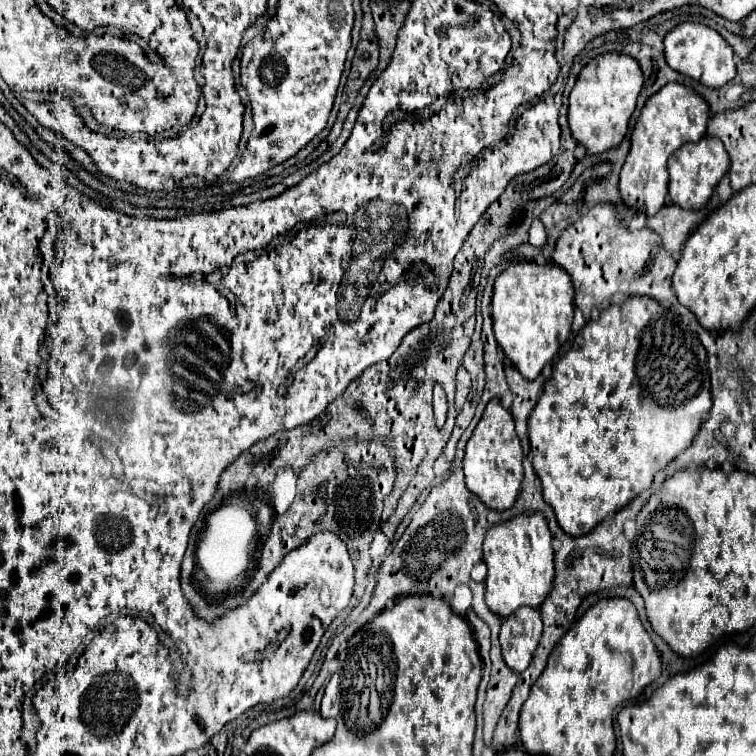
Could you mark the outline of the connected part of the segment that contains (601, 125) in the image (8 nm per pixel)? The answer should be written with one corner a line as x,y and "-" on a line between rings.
604,53
592,59
576,79
570,93
568,125
572,137
586,147
588,153
598,155
612,147
618,147
626,135
628,121
636,109
636,99
642,89
644,77
640,65
632,57
622,53

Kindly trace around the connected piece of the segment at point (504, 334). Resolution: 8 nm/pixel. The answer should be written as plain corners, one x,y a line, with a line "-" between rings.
512,263
494,283
494,333
504,355
528,379
536,379
546,363
568,343
574,319
574,287
564,269
552,263

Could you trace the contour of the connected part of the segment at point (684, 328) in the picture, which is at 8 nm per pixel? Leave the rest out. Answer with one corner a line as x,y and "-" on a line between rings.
628,297
622,307
610,305
598,319
588,321
574,337
570,351
556,363
528,419
532,465
560,527
568,535
580,537
646,491
654,475
690,447
710,407
706,349
678,313
650,297

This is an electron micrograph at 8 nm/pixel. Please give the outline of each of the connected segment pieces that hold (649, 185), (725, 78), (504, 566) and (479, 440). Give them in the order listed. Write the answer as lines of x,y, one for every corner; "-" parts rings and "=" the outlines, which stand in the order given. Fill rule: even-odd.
680,83
664,85
658,93
654,93
646,101
632,129
630,153
620,171
620,183
618,183
622,203
628,209
644,215
654,215
666,205
668,157
680,145
688,141
700,141
706,135
708,119
710,113
708,113
708,105
704,105
704,99
694,89
=
682,23
674,27
666,37
664,37
664,55
666,61
672,69
678,73
684,73
692,77
694,81
718,89
730,83
736,75
736,65
734,65
734,53
732,47
722,39
722,35
706,25
700,23
=
524,513
520,517
514,517
512,521
504,521
496,527
492,527
484,539
484,561
488,565
486,575
486,605
500,617
512,615
516,609
528,605
528,607
540,607
544,599
548,597
554,581
554,551
552,551
552,535
548,531
548,523
542,513
=
492,399
482,419
478,421
464,455
464,477
466,487
488,507
494,511
510,509
518,497
520,483
524,477
522,469
522,445
514,431
514,421
508,409
500,405
500,399

